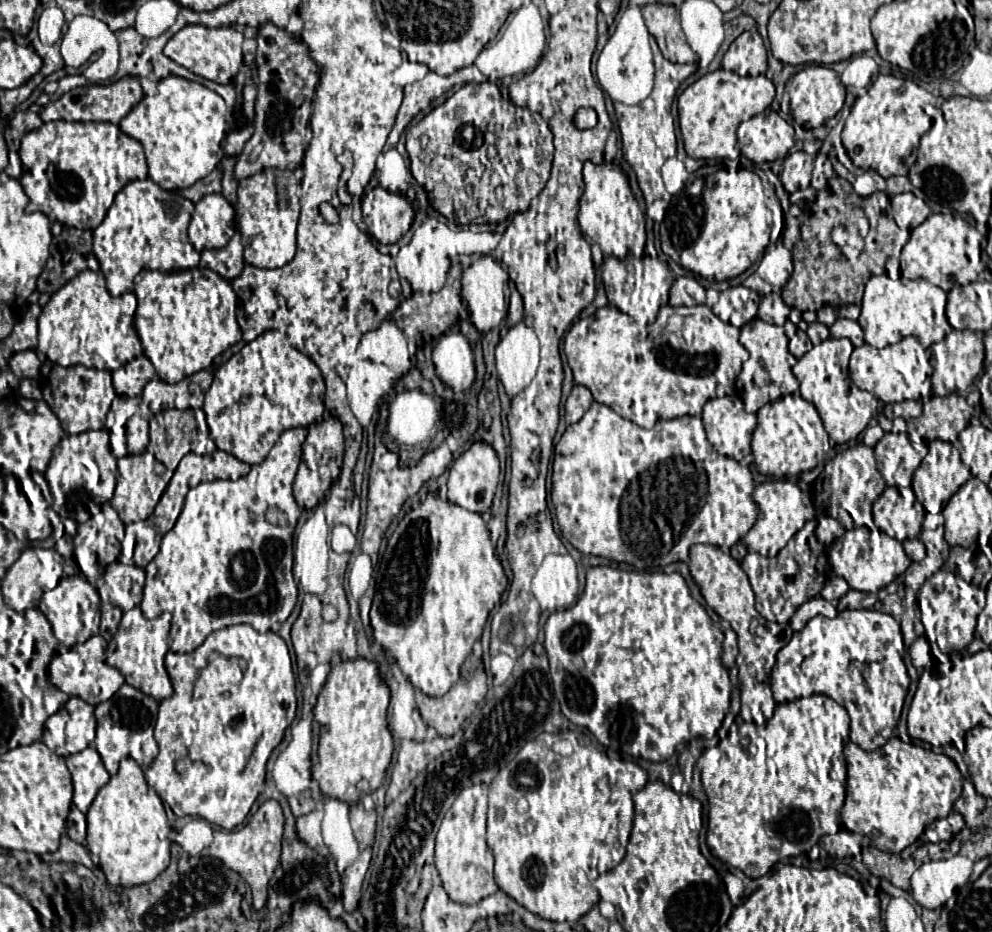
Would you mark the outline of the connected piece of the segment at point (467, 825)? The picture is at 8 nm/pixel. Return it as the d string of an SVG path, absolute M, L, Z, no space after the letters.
M474 784L464 788L452 808L446 812L442 826L436 834L436 868L442 876L444 890L454 902L476 904L488 894L498 890L494 882L494 856L486 844L486 810L488 810L488 786Z

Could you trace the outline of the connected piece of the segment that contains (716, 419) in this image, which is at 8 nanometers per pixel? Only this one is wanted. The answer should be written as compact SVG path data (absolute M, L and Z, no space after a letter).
M724 396L708 400L699 417L706 428L708 440L720 454L738 462L750 454L756 414L746 414L740 398Z

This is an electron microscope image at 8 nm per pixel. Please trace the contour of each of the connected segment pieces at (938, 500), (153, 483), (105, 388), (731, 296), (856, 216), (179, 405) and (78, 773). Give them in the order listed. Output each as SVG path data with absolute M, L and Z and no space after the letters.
M932 442L928 448L926 458L922 460L920 468L914 472L911 488L918 498L918 502L930 514L940 514L944 504L952 498L952 494L970 478L970 470L962 464L958 450L950 442Z
M150 441L142 454L132 456L128 454L120 458L118 460L118 484L116 484L116 492L110 504L120 514L122 522L132 524L132 522L150 518L174 472L175 469L168 470L162 462L156 459Z
M58 364L52 366L42 394L46 404L52 408L52 412L60 418L60 424L64 432L72 435L86 432L86 430L100 430L106 422L112 401L116 392L112 384L111 372L107 370L96 370L96 368L84 368L84 366L70 366L62 368Z
M732 286L720 292L718 302L712 306L712 312L736 328L742 328L756 318L760 296L746 286Z
M836 175L828 180L826 188L818 192L808 218L802 224L802 238L792 248L794 272L782 290L782 298L790 308L804 312L818 310L826 304L860 306L868 278L882 276L872 274L888 273L892 280L904 278L900 273L899 259L911 232L902 230L892 218L888 218L873 196L858 196L847 180Z
M190 377L173 385L160 379L151 380L145 386L141 398L154 414L168 408L178 410L202 408L204 403L203 391L192 392Z
M92 746L68 756L66 766L74 782L74 806L86 814L98 790L108 782L110 774L106 772L98 750Z

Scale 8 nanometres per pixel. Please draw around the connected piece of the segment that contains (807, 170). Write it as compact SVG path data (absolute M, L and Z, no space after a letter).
M792 152L783 161L783 170L779 175L786 192L804 190L810 186L814 158L806 152Z

